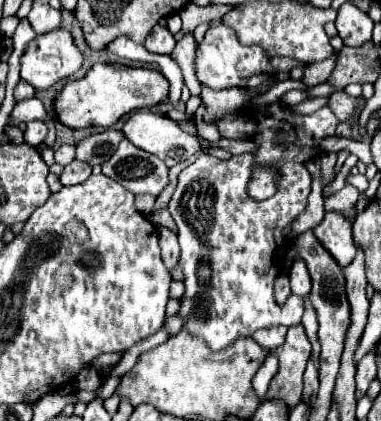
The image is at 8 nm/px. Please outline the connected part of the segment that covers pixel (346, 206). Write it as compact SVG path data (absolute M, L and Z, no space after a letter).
M345 184L343 190L339 190L337 194L325 200L325 210L335 210L335 212L343 212L345 216L353 216L357 198L359 198L359 190L351 184Z

